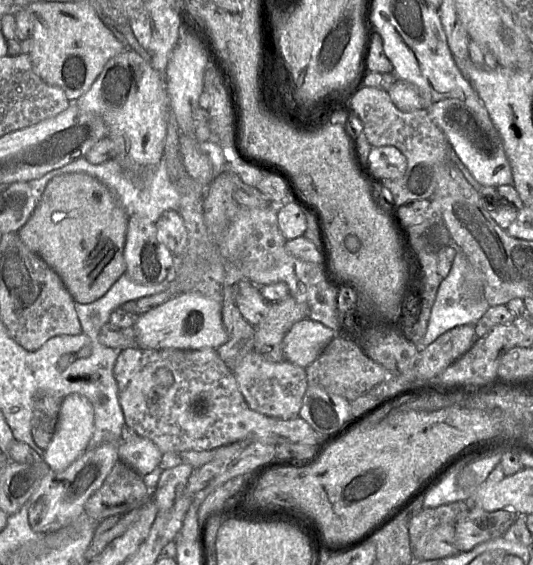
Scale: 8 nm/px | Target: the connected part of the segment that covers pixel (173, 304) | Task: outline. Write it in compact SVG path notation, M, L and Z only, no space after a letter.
M197 291L178 294L155 309L139 315L133 328L137 347L143 349L217 349L228 340L222 319L222 301Z

